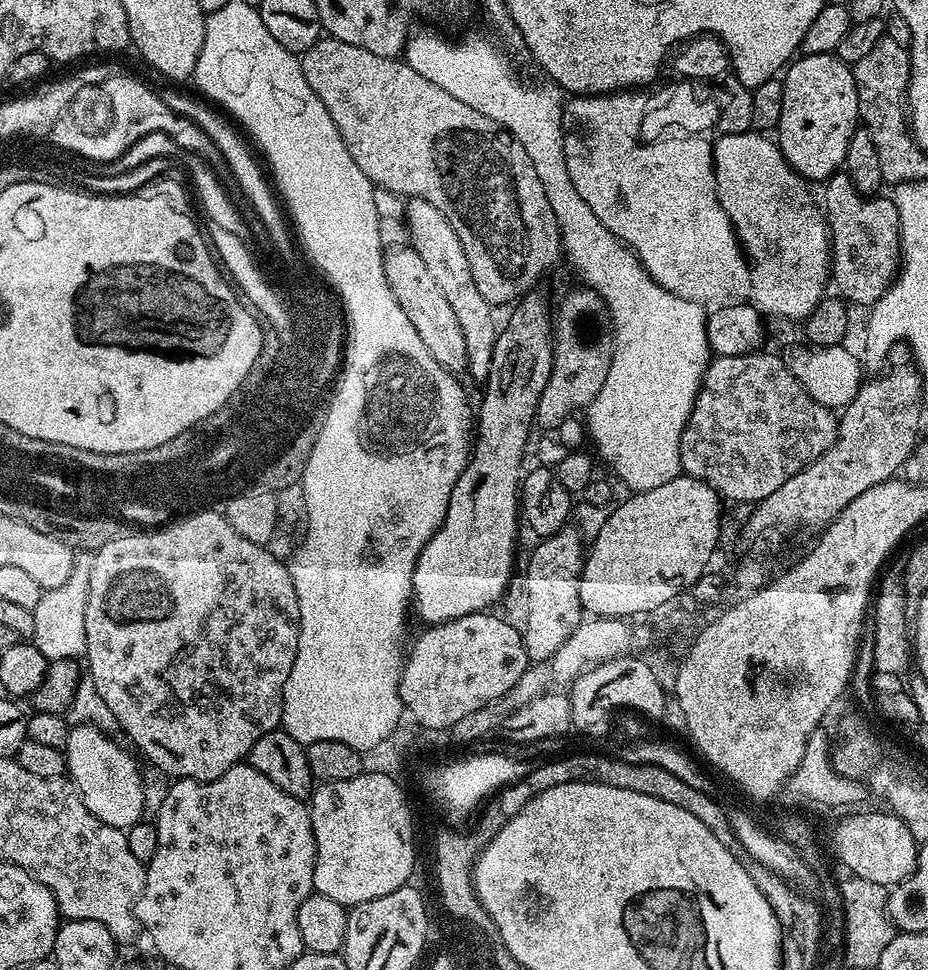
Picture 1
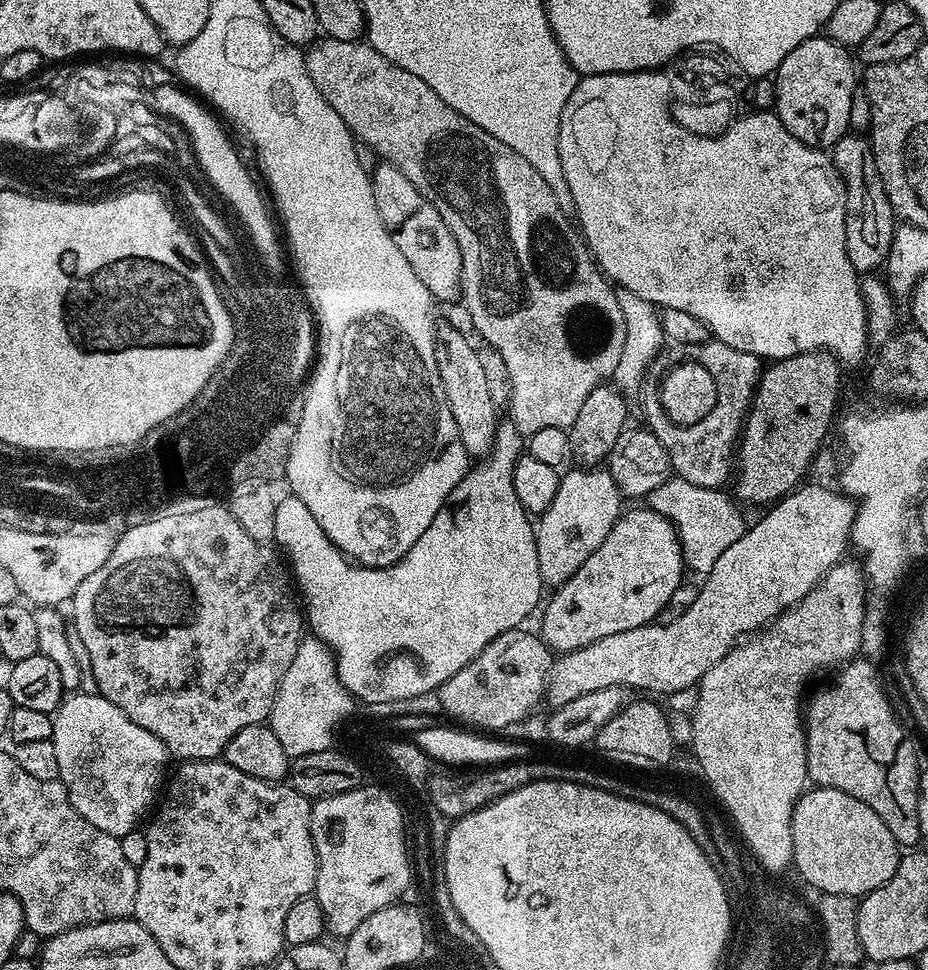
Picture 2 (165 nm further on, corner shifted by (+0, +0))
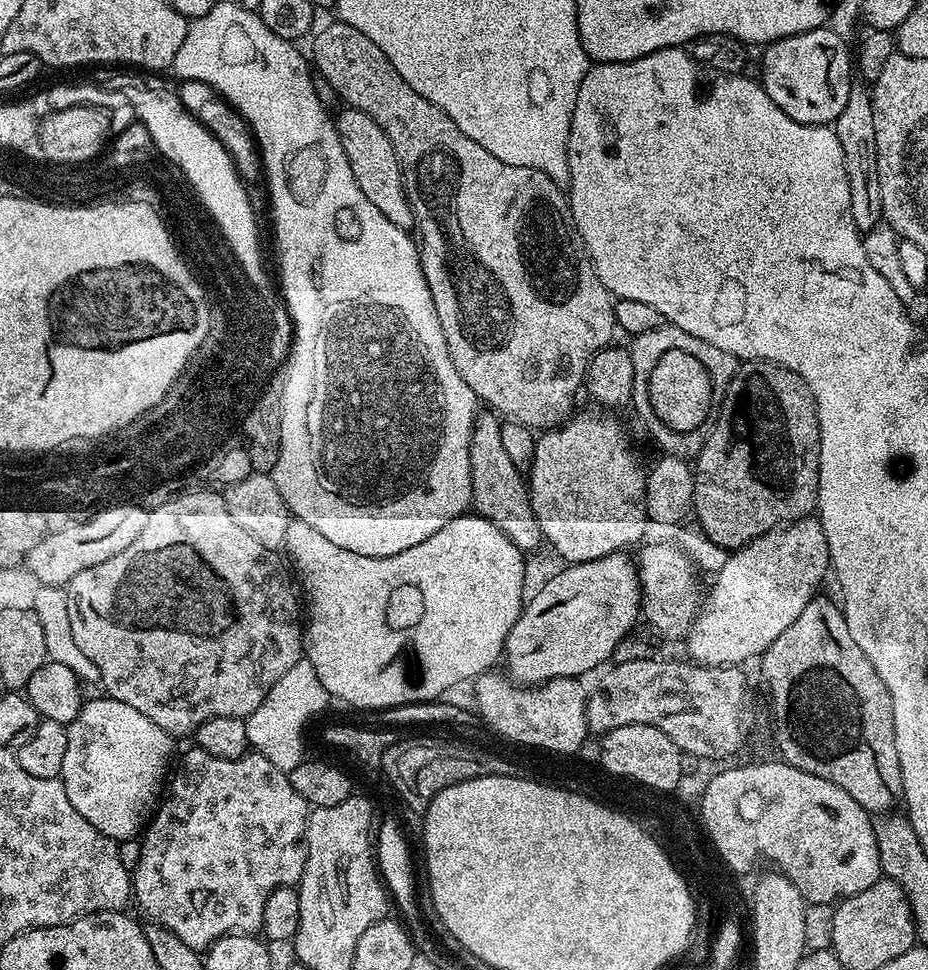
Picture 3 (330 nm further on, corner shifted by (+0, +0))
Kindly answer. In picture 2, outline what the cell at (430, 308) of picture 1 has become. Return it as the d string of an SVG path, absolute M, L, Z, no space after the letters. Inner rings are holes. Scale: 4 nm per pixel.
M456 328L439 329L436 365L442 378L442 390L446 390L446 402L450 402L450 414L454 414L454 422L458 422L462 446L466 446L469 457L487 456L496 437L498 417L492 384L475 346Z

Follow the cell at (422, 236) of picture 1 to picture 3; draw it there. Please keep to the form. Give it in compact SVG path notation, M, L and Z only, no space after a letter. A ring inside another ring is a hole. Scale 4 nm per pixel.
M347 106L341 107L340 113L335 113L336 129L338 138L342 142L342 150L346 150L346 158L350 162L350 170L354 170L354 178L358 181L358 186L362 186L362 194L394 222L394 226L405 230L411 229L414 224L412 207L408 201L408 190L404 186L404 175L400 169L400 163L396 157L394 146L390 138L386 138L386 130L357 108Z

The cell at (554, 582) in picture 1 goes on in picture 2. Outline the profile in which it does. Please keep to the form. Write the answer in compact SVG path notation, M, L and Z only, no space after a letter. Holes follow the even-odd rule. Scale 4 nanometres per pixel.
M576 466L573 469L573 472L565 471L561 475L554 502L539 513L535 525L538 570L548 586L565 584L580 569L582 562L606 542L606 534L610 534L622 515L622 495L607 470L600 466Z

